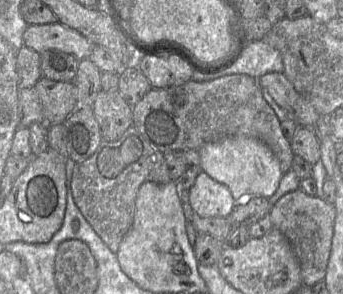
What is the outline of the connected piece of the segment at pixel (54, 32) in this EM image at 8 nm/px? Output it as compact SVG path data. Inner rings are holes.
M58 21L28 25L23 34L23 44L38 53L60 50L74 55L78 60L89 58L94 47L80 32Z

